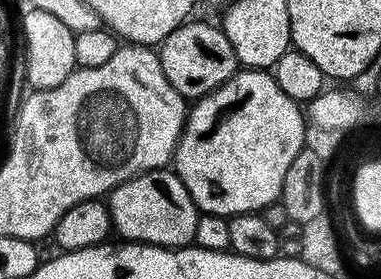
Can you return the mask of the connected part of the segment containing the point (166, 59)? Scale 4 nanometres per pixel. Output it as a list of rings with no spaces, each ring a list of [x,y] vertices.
[[[189,19],[179,24],[172,33],[158,45],[158,55],[162,64],[162,74],[166,74],[166,82],[182,94],[185,101],[201,100],[206,94],[222,86],[238,71],[238,61],[234,54],[234,46],[230,46],[230,38],[226,38],[223,27],[207,24],[204,20]]]

